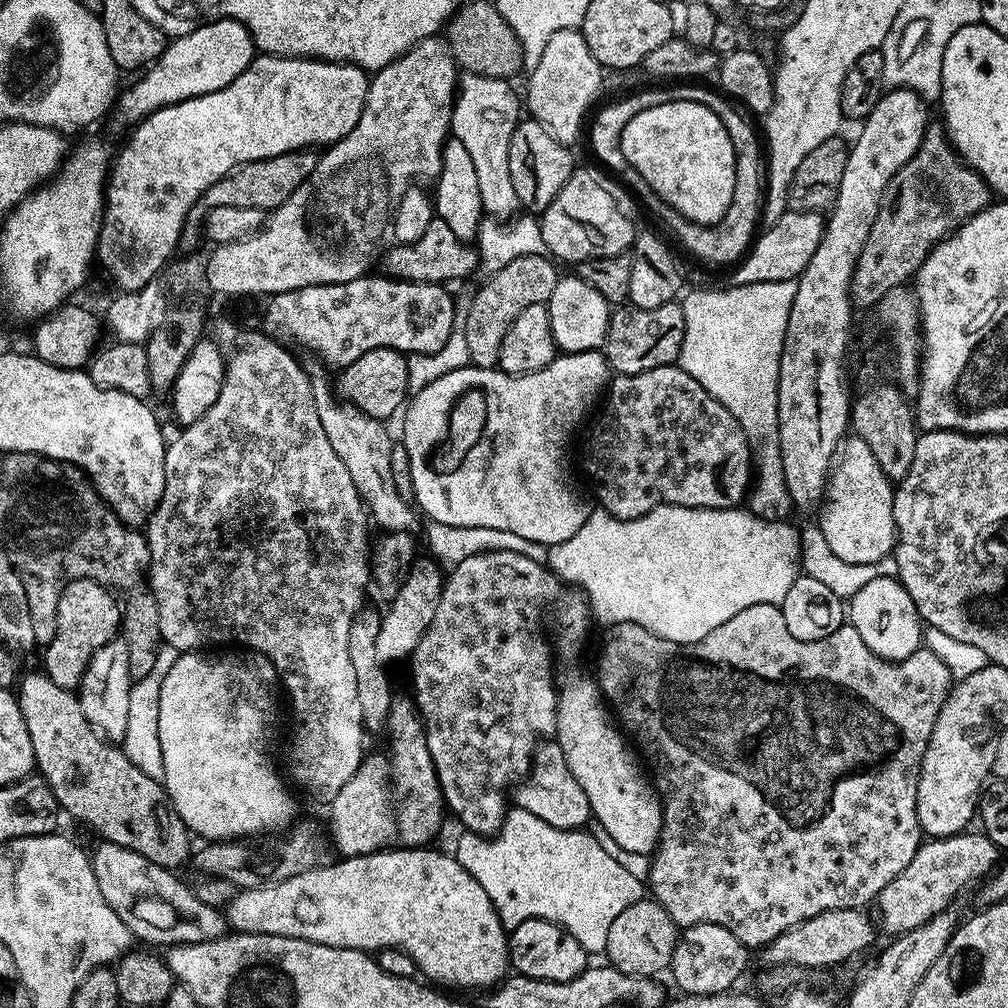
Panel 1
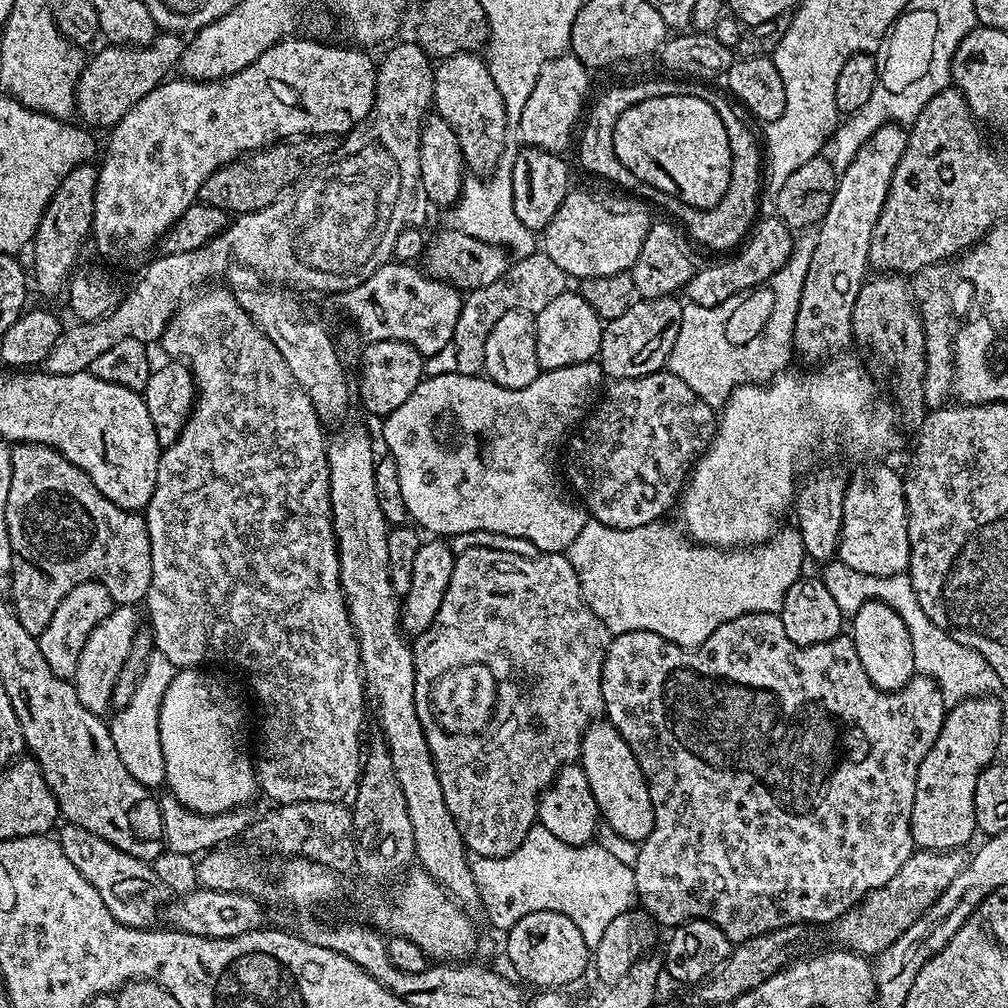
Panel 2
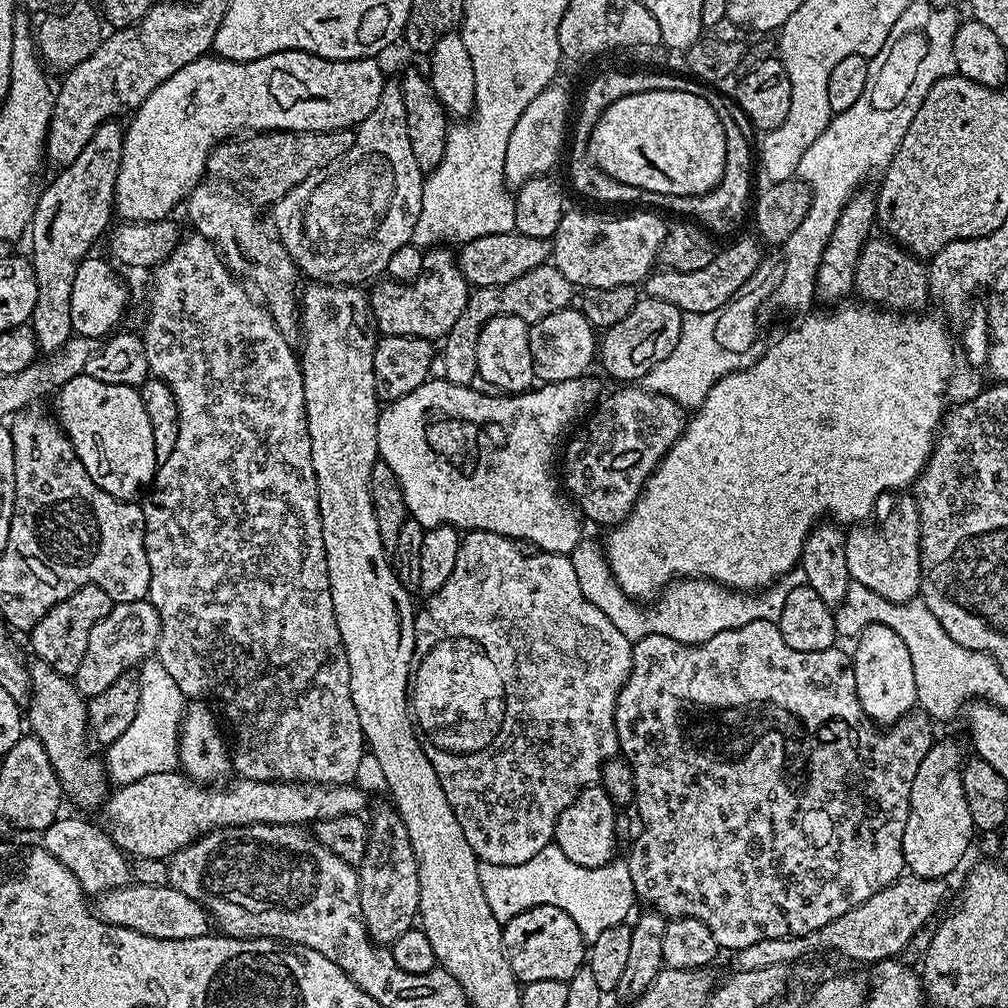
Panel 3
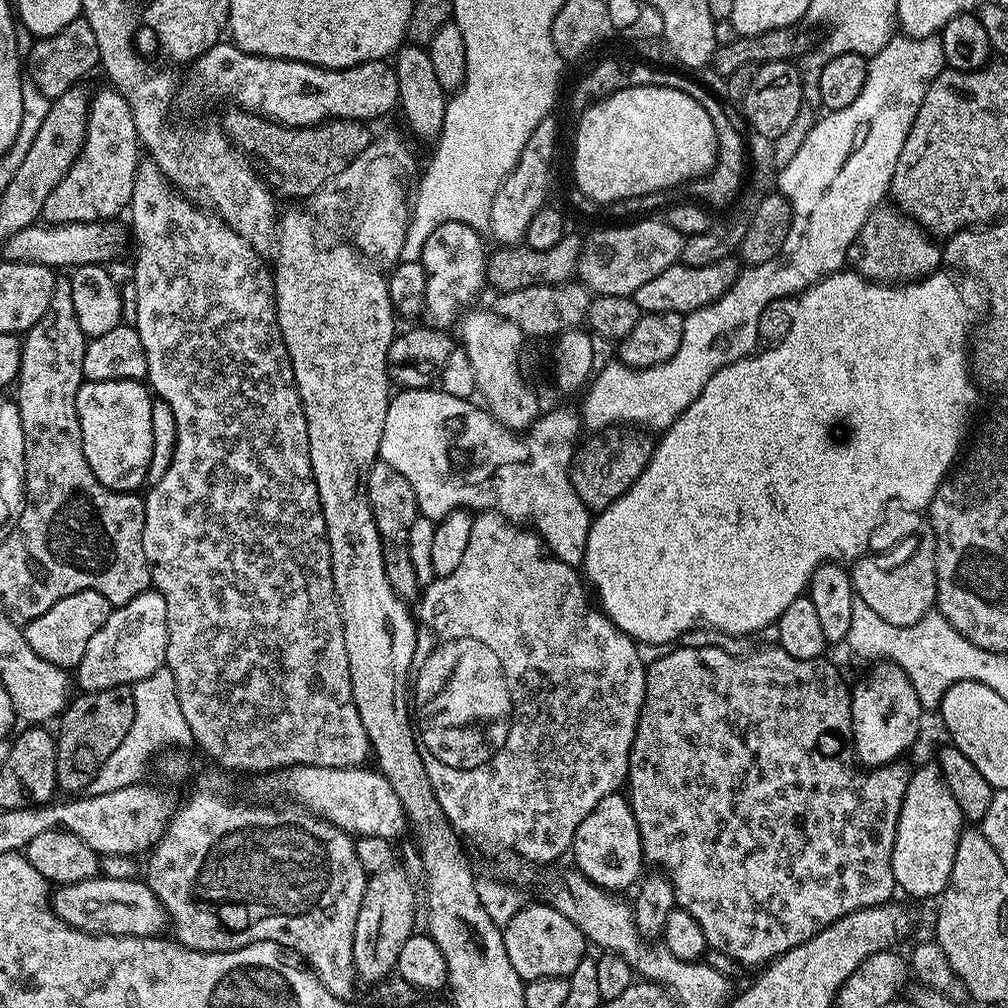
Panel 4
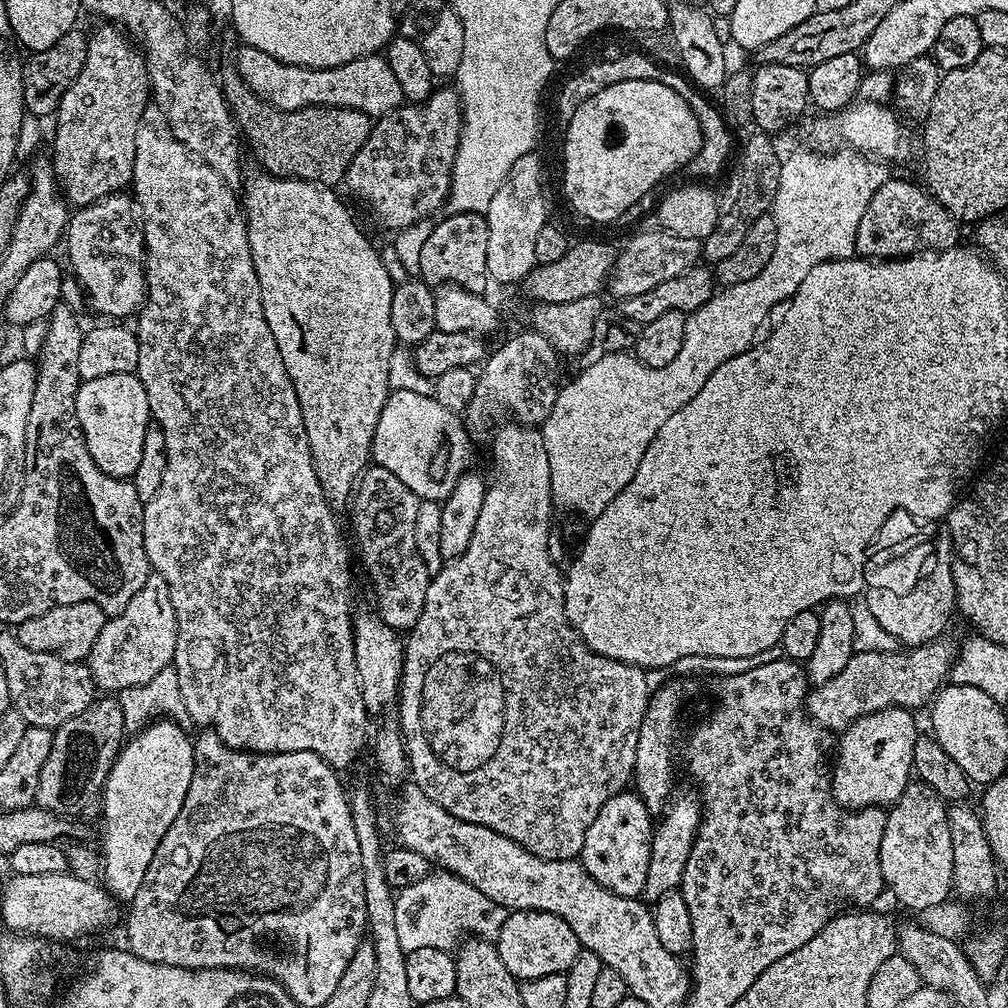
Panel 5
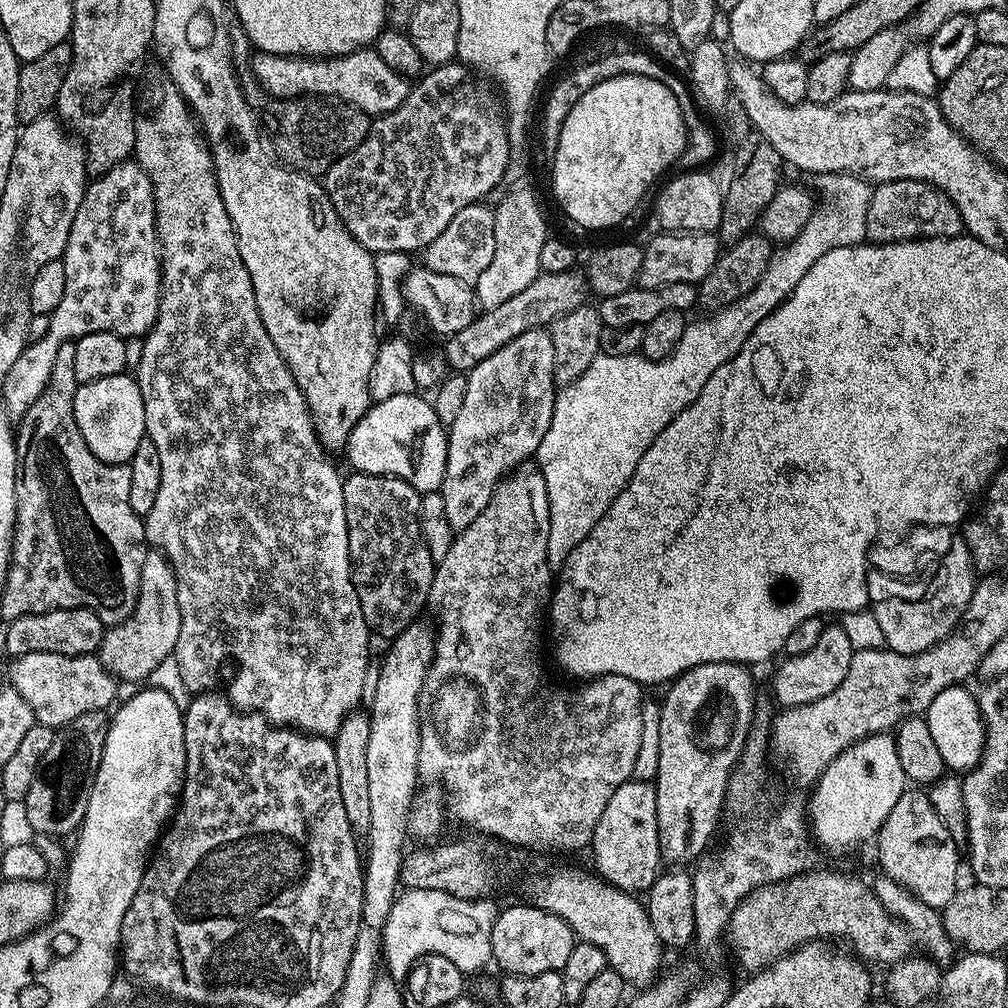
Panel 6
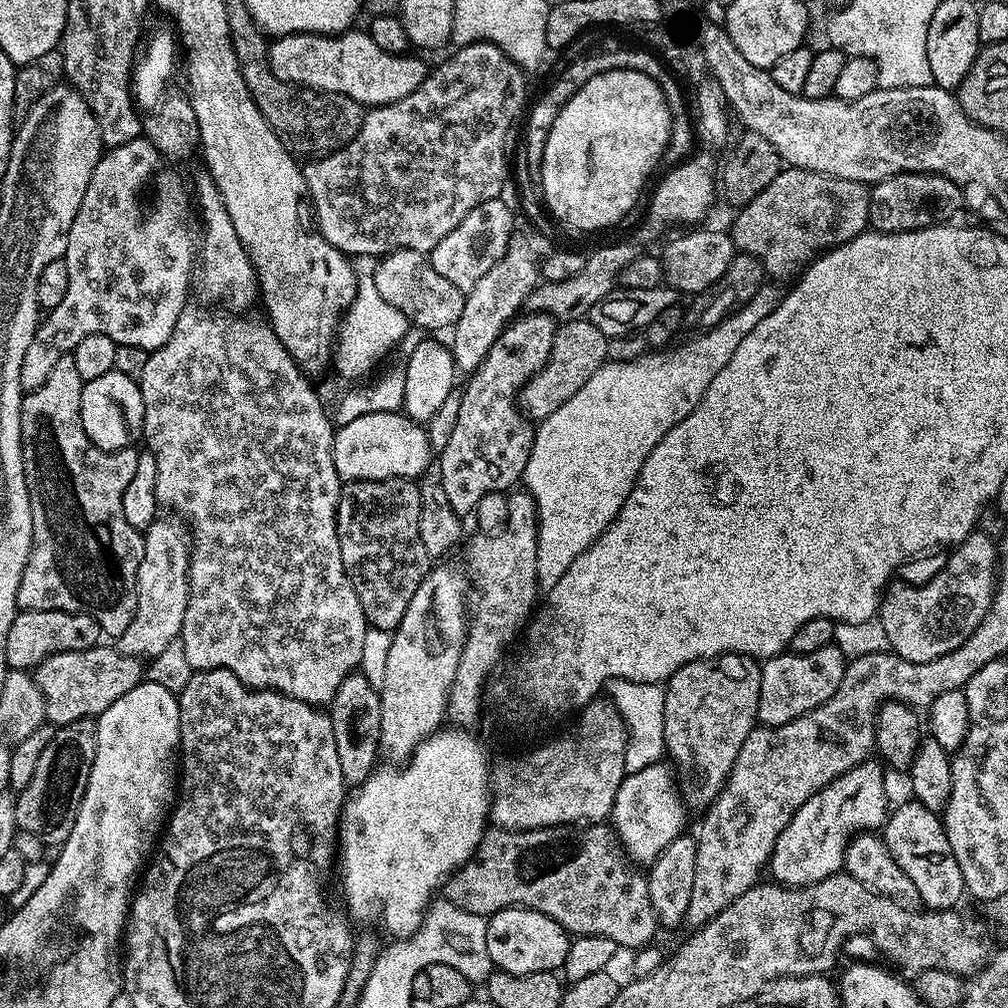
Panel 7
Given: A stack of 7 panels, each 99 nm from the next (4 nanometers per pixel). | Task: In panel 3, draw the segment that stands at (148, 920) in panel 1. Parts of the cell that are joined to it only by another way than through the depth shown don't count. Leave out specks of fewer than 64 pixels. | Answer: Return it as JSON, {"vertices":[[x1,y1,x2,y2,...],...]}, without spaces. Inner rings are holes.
{"vertices":[[61,815,42,833,42,847,52,854,84,887,85,893,103,894,122,888,130,880,130,860,124,849,110,839,107,831,95,828,88,820,76,816]]}

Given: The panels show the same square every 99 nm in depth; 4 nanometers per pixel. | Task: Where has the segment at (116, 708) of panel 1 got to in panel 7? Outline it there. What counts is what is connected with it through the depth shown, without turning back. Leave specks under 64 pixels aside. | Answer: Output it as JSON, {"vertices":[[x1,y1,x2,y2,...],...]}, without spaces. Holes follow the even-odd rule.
{"vertices":[[157,518,143,533,144,553,136,579,136,609,130,626,118,637,120,651,128,656,151,658,162,654,182,630,188,601,190,532,179,519]]}

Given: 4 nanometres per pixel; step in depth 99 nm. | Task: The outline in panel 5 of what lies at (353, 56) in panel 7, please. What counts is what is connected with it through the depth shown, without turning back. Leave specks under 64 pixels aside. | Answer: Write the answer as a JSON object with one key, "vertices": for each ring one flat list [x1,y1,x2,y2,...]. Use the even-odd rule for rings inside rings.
{"vertices":[[240,46,236,49,235,71,240,72,250,90,283,112,299,108,353,108,379,118,400,107,404,100,394,70,390,70,387,59,380,54,363,56,337,68,299,68,278,58,270,58,270,54,262,54,257,48]]}

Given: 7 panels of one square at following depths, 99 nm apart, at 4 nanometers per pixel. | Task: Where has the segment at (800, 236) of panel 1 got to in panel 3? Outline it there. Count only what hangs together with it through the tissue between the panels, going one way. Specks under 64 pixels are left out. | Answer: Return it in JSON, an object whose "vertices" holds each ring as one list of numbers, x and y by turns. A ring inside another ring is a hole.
{"vertices":[[736,240,729,248,721,247,716,253,714,262,710,266,702,266,702,270,656,270,643,281,642,292,647,298,658,298,662,302,670,302,670,306,678,306,682,313,706,314,718,310,723,304,732,301,738,290,758,270,761,260,765,259,766,252,761,241]]}

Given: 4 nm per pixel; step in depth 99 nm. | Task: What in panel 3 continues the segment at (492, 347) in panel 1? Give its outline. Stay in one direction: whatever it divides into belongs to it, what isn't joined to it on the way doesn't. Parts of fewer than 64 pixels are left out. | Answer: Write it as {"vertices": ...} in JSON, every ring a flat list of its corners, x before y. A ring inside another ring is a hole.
{"vertices":[[551,263,538,266,522,278,514,278,506,286,494,286,493,288,477,288,468,297,466,310,462,310,458,322,450,326,447,336,443,337,444,361,443,379,455,384,471,385,478,377,478,356,477,346,480,331,490,322,494,316,517,316,522,318,529,326,538,323,540,319,547,315,554,314,555,311,569,307,573,303,572,292,574,285]]}

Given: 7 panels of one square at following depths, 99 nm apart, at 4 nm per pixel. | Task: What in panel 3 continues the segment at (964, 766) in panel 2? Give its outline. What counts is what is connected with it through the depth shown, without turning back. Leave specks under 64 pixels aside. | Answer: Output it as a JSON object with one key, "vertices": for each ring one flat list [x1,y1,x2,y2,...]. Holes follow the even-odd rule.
{"vertices":[[944,740,933,743,932,749,926,754,926,758,922,758,921,764,918,766,918,774,914,774,914,786,910,786,910,806,908,807,908,817,906,818,906,830,902,834,902,850,904,851,904,866,911,875,921,876,927,880,944,880,948,875,959,866,964,860,964,855,968,852,968,847,972,844,972,835,974,829,972,819,970,818,970,806,966,806,966,790,962,790,962,774,964,773,965,753,960,753,960,748,952,740]]}

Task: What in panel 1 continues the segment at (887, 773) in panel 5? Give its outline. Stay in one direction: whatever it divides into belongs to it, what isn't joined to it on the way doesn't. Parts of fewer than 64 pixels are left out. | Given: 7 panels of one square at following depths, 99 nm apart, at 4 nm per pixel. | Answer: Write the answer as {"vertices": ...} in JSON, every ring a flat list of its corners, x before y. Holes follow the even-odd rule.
{"vertices":[[895,576,874,578,858,590,846,604,846,620,862,634,862,642,878,658,905,660,922,647,922,621,910,594]]}

